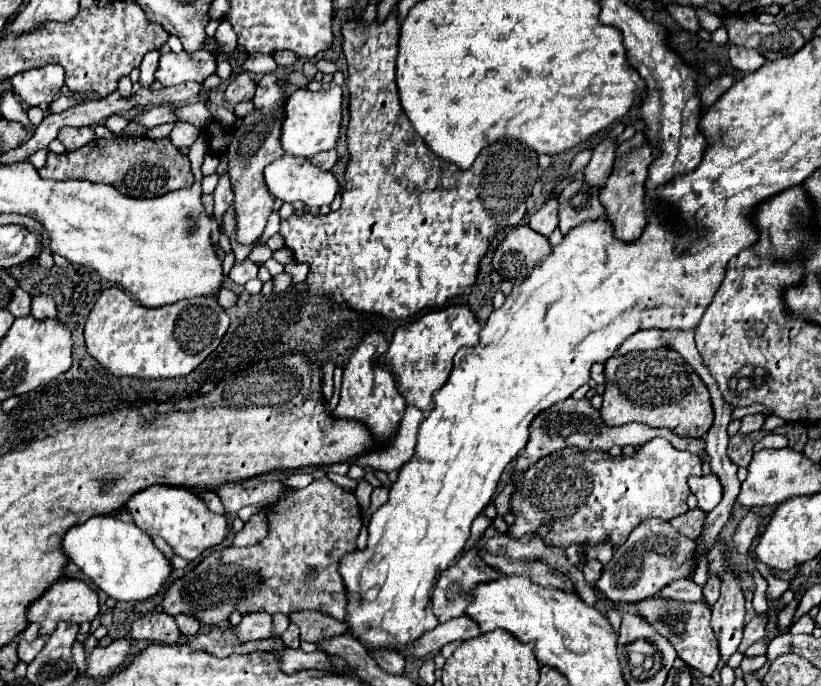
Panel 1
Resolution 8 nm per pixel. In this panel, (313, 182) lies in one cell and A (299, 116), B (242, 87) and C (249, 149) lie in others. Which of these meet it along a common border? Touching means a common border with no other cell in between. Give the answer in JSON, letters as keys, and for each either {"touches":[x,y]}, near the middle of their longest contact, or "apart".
{"A":{"touches":[296,155]},"B":"apart","C":{"touches":[263,176]}}

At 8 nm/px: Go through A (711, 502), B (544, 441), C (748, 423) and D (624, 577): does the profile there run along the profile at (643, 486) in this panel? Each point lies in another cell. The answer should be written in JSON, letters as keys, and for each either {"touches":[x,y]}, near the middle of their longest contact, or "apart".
{"A":{"touches":[687,481]},"B":{"touches":[547,455]},"C":"apart","D":{"touches":[639,523]}}

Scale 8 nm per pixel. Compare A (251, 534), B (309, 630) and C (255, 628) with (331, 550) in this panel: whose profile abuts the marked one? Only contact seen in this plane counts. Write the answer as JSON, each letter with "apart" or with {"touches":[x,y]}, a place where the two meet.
{"A":{"touches":[264,535]},"B":{"touches":[318,611]},"C":{"touches":[258,611]}}

